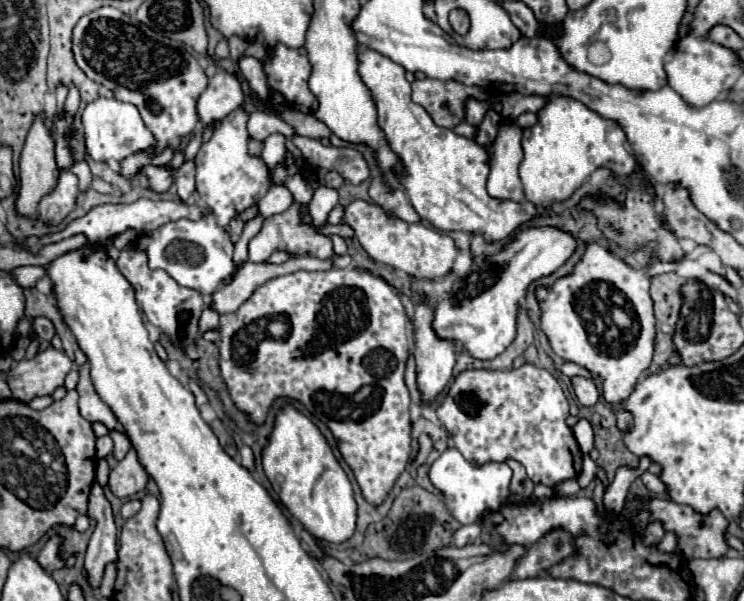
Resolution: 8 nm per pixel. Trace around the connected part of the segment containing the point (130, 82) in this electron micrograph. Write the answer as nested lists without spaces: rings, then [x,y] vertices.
[[[102,6],[82,16],[74,26],[72,54],[74,62],[90,80],[110,88],[116,100],[138,106],[144,124],[158,140],[158,150],[166,144],[174,148],[186,146],[198,124],[196,100],[204,92],[208,78],[180,42],[156,34],[150,28],[144,32],[118,8]]]

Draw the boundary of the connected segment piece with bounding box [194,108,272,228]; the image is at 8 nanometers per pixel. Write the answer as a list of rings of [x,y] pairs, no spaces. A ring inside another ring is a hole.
[[[242,108],[234,110],[222,120],[222,126],[214,130],[212,138],[202,144],[196,156],[196,192],[216,216],[218,226],[226,228],[232,218],[236,218],[242,210],[258,204],[258,200],[270,188],[270,170],[260,156],[250,156],[248,142],[250,136],[246,132],[248,112]]]

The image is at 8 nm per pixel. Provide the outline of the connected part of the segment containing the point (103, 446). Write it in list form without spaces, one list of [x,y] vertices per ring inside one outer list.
[[[102,436],[96,440],[96,454],[98,458],[106,458],[112,452],[112,438],[110,436]]]

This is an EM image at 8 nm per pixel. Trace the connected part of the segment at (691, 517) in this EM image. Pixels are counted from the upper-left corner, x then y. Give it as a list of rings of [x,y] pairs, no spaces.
[[[642,500],[642,508],[650,508],[652,516],[664,524],[664,530],[672,530],[678,534],[680,544],[676,548],[676,554],[682,556],[684,560],[692,558],[718,558],[724,556],[728,550],[728,544],[724,542],[724,532],[728,526],[728,520],[718,512],[712,510],[708,516],[702,516],[694,512],[690,506],[676,504],[672,500]]]

